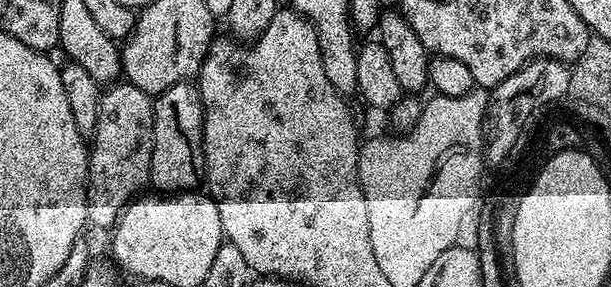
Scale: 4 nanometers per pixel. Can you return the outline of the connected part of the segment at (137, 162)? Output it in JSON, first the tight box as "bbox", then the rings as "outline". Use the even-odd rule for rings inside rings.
{"bbox":[87,81,154,228],"outline":[[[116,81],[102,92],[87,160],[87,221],[92,228],[114,228],[121,212],[150,184],[154,132],[152,96],[126,81]]]}

